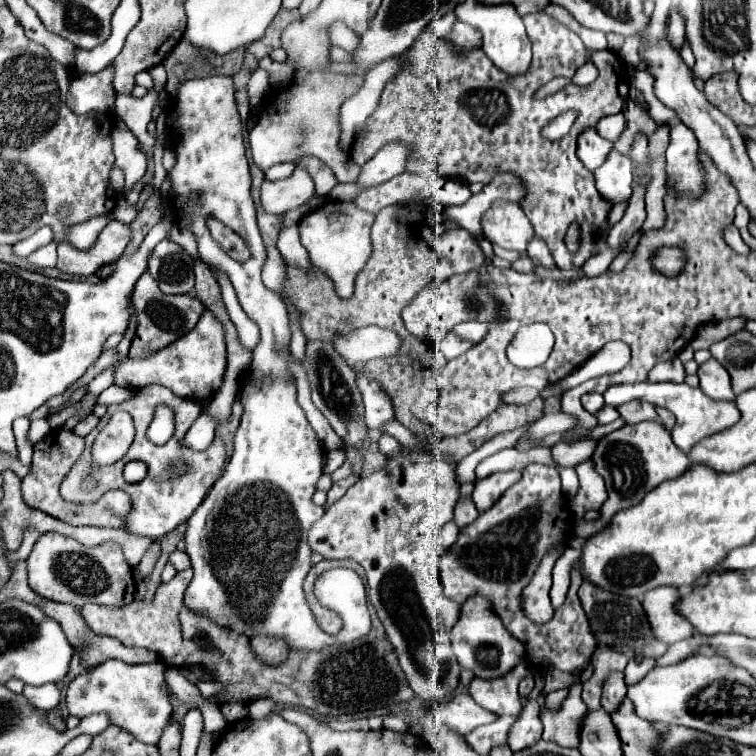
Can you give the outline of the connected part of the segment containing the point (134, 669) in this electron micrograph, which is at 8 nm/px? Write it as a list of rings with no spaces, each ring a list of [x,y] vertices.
[[[106,660],[70,682],[66,690],[66,710],[78,718],[104,712],[110,724],[116,724],[144,744],[156,744],[166,722],[172,718],[170,694],[164,688],[164,670],[164,662],[126,664],[122,660]]]

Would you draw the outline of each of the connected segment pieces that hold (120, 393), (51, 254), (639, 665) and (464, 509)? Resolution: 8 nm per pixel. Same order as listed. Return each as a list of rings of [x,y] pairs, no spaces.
[[[110,386],[106,388],[100,396],[98,396],[98,402],[96,404],[114,404],[114,402],[126,402],[130,396],[134,396],[134,388],[120,388],[120,386]]]
[[[50,242],[48,246],[42,246],[38,248],[36,252],[32,252],[28,256],[28,262],[36,268],[52,268],[56,266],[56,244]]]
[[[642,658],[640,662],[636,662],[636,660],[628,662],[628,666],[626,666],[626,670],[624,670],[626,686],[632,686],[632,684],[640,682],[652,668],[654,668],[654,660],[652,660],[652,658]]]
[[[460,496],[456,506],[454,506],[454,522],[462,528],[462,526],[470,524],[476,516],[478,516],[478,510],[476,510],[472,498],[470,496]]]

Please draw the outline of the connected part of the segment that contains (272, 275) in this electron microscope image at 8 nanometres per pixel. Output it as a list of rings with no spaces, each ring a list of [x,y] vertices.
[[[266,246],[266,252],[268,252],[268,258],[266,258],[266,264],[264,264],[264,280],[266,280],[266,286],[278,294],[282,294],[282,282],[284,282],[284,262],[282,262],[282,256],[278,252],[276,246]]]

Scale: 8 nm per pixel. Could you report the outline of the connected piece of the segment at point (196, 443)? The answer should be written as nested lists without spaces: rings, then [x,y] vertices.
[[[200,414],[198,420],[192,424],[192,428],[186,432],[184,444],[196,452],[206,450],[214,440],[214,428],[216,428],[214,422],[210,422],[210,418],[206,418],[206,414]]]

